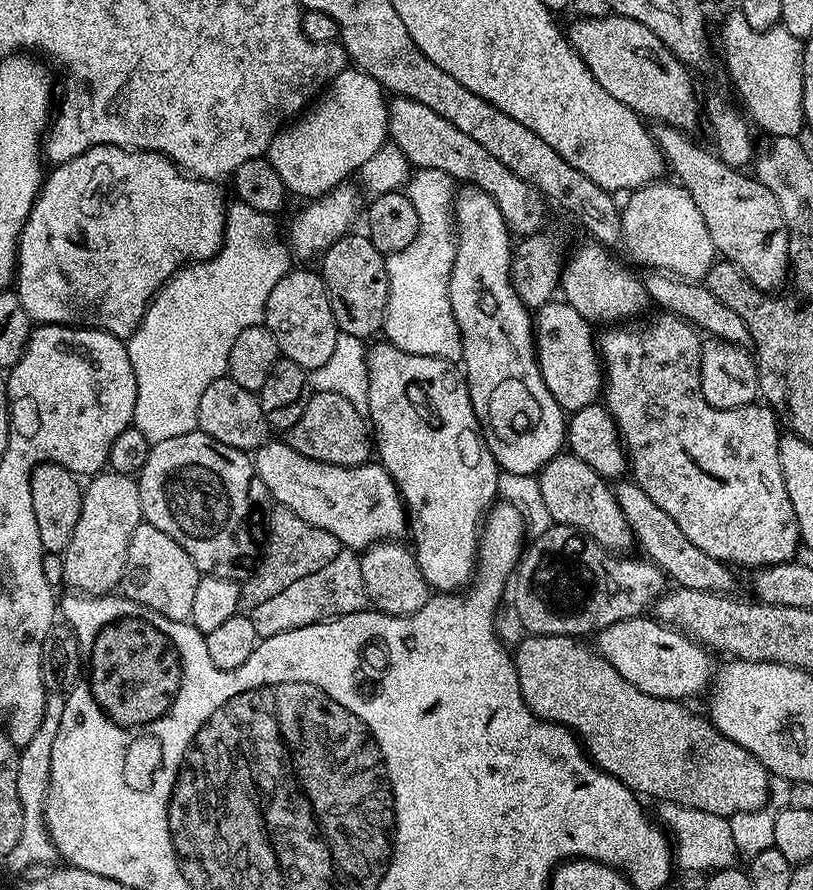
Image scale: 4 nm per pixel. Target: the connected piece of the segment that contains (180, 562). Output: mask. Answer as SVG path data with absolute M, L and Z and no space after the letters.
M141 522L130 538L130 550L126 554L126 570L118 585L128 600L138 602L171 620L188 620L190 605L194 602L194 590L202 573L194 566L190 554L153 524Z

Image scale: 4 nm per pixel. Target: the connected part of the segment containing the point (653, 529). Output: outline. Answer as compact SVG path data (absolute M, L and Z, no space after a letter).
M635 482L624 483L615 485L616 501L618 506L622 506L622 514L632 530L633 541L638 548L640 544L641 550L645 552L641 553L651 563L658 565L673 585L703 592L731 593L733 569L726 566L723 560L710 558L706 550L698 550L698 546L694 546L694 542L690 542L690 538L686 538L686 534L682 534L682 530L674 526L674 518L670 518L666 510L659 508L650 498L650 494L646 494L646 490L639 488Z

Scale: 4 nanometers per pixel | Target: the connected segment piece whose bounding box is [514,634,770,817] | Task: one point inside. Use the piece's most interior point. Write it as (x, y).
(657, 747)

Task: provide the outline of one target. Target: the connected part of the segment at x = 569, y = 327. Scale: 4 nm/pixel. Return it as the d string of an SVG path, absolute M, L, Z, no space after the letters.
M553 298L548 303L534 312L534 335L536 338L536 361L542 370L542 378L554 394L558 406L563 408L565 413L571 414L582 410L582 406L590 406L601 399L605 373L602 371L602 361L598 351L598 340L592 336L593 325L574 306L564 303L563 299Z

